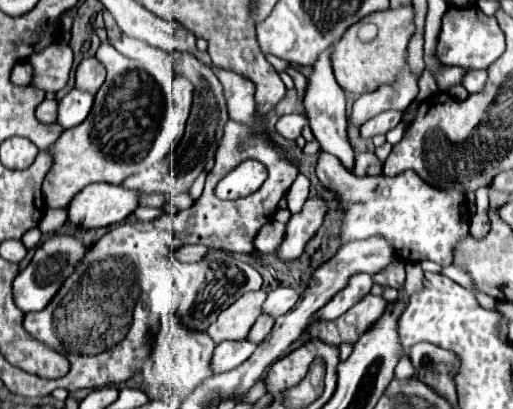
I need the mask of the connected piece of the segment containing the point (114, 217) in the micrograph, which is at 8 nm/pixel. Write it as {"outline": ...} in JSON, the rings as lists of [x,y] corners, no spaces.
{"outline":[[[94,183],[84,187],[66,207],[66,221],[70,225],[82,227],[82,229],[98,229],[98,227],[108,227],[112,223],[120,223],[126,219],[134,209],[138,207],[140,193],[138,191],[128,191],[122,185],[108,185],[108,183]]]}

